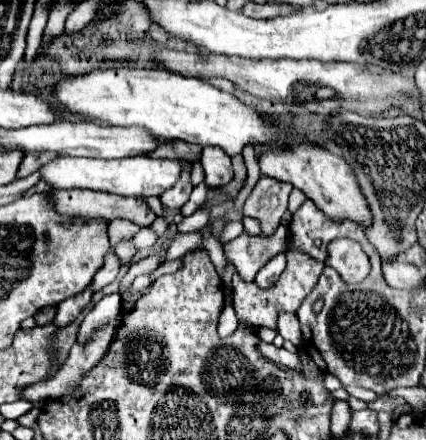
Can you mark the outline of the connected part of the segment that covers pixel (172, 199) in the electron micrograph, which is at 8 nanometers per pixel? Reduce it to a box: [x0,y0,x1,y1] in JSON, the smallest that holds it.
[160,160,193,208]

